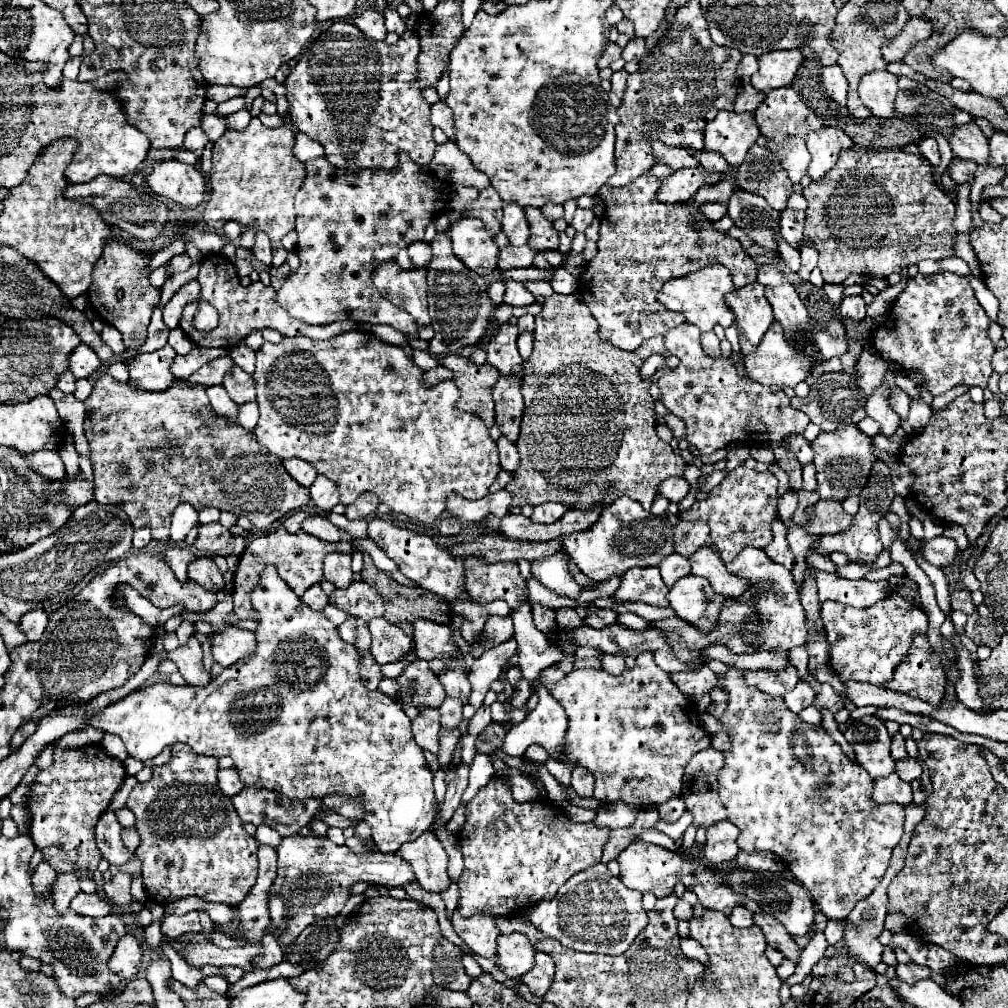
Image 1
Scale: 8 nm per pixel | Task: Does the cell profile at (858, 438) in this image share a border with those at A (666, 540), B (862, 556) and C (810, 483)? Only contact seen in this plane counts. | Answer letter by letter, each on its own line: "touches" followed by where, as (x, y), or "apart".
A: apart
B: touches (868, 477)
C: touches (815, 475)

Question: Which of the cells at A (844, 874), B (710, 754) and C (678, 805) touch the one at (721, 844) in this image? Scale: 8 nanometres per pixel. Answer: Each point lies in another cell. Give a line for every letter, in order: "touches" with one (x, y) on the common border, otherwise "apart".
A: touches (737, 833)
B: touches (716, 822)
C: apart

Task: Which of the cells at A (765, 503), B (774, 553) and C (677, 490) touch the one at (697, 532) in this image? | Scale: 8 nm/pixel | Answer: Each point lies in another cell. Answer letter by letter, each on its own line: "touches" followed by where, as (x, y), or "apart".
A: touches (700, 520)
B: apart
C: apart

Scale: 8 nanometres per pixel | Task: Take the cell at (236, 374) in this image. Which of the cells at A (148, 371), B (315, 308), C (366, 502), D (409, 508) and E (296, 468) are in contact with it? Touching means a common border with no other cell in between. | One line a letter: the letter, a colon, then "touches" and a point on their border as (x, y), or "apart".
A: apart
B: apart
C: apart
D: touches (255, 386)
E: apart

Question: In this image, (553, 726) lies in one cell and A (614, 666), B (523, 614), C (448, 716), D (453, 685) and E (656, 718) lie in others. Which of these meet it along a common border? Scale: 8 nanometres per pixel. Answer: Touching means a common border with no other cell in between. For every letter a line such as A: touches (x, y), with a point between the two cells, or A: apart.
A: apart
B: touches (545, 669)
C: apart
D: apart
E: touches (558, 704)

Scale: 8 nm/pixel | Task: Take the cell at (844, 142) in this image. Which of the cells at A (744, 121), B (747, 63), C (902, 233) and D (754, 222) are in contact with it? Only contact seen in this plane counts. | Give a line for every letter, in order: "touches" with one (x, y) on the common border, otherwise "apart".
A: apart
B: apart
C: touches (834, 164)
D: apart

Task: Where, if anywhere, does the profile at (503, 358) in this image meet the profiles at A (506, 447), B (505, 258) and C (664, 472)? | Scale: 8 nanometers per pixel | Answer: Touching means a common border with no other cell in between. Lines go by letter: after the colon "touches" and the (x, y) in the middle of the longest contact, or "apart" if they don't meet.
A: apart
B: apart
C: touches (523, 369)

